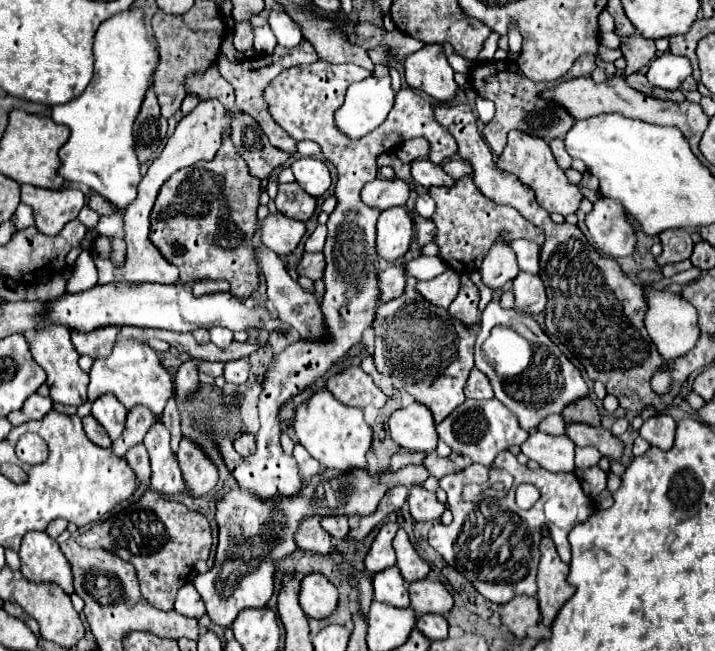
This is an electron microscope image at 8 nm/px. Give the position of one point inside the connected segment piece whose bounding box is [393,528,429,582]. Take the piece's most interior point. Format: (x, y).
(413, 567)

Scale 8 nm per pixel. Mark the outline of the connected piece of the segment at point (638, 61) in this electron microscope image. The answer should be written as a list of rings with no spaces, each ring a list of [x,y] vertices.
[[[633,34],[627,38],[621,38],[621,52],[625,50],[625,60],[627,60],[627,68],[625,74],[633,74],[639,72],[643,66],[647,66],[649,62],[655,60],[657,50],[655,50],[655,42],[649,38],[643,38],[641,34]]]

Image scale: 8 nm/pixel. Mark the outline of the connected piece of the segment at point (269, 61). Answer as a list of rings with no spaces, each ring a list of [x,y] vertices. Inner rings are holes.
[[[303,38],[303,42],[297,48],[277,46],[275,52],[271,52],[271,54],[257,54],[253,58],[241,58],[237,62],[231,62],[227,56],[219,54],[217,68],[219,68],[221,76],[225,76],[225,80],[229,80],[229,84],[235,90],[235,106],[241,108],[243,112],[247,112],[249,116],[253,116],[253,120],[257,120],[259,128],[267,134],[269,142],[275,148],[281,148],[283,152],[289,152],[289,156],[295,156],[297,154],[297,140],[293,140],[283,128],[279,128],[279,124],[273,120],[273,116],[269,116],[269,110],[267,110],[267,104],[265,104],[265,98],[263,98],[263,90],[284,69],[295,65],[311,64],[317,60],[318,56],[313,45],[309,44],[309,40]],[[285,52],[290,53],[285,56]]]

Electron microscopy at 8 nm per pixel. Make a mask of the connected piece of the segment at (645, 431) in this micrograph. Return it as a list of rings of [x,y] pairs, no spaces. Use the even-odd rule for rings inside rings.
[[[659,414],[655,418],[649,418],[641,426],[639,434],[651,446],[657,446],[661,450],[669,450],[673,446],[673,440],[675,440],[675,430],[677,430],[677,422],[669,414]]]

